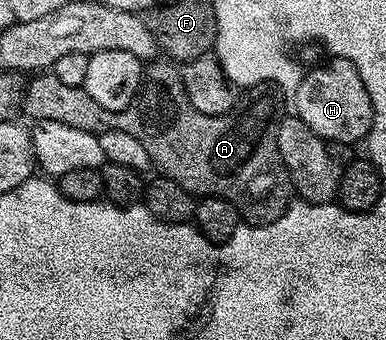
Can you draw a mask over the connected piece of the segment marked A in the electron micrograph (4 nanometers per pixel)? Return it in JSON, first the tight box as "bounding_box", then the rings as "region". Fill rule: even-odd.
{"bounding_box":[23,60,293,219],"region":[[[152,60],[144,68],[143,83],[139,86],[139,93],[133,99],[131,106],[120,113],[105,111],[105,107],[93,103],[93,99],[89,99],[89,95],[81,87],[69,87],[66,83],[61,83],[61,79],[57,79],[51,71],[40,72],[26,82],[23,91],[23,113],[31,116],[32,122],[65,123],[68,127],[77,127],[77,131],[89,131],[96,135],[110,129],[125,131],[133,135],[133,139],[141,139],[141,147],[149,151],[152,166],[156,170],[159,168],[158,172],[162,176],[185,187],[185,191],[189,191],[196,198],[220,197],[233,203],[244,218],[274,219],[285,212],[293,200],[293,190],[289,171],[277,147],[277,131],[285,116],[283,90],[278,85],[270,83],[250,86],[244,92],[247,94],[244,97],[242,94],[229,112],[225,115],[217,115],[218,120],[211,121],[210,118],[196,116],[194,109],[191,109],[187,103],[181,88],[180,70],[170,60],[159,60]]]}

